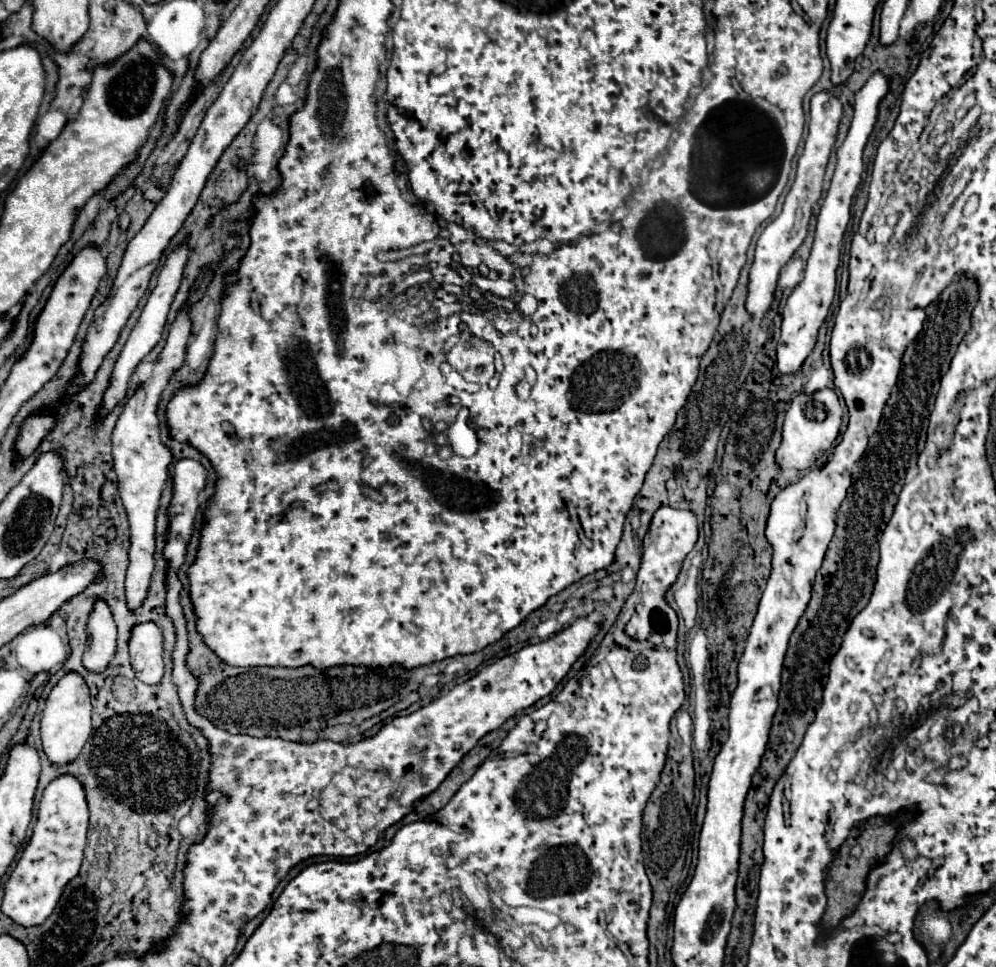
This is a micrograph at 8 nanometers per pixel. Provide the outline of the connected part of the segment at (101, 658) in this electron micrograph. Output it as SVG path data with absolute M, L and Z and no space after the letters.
M97 599L87 619L87 643L83 665L89 671L103 671L115 653L115 621L109 605Z

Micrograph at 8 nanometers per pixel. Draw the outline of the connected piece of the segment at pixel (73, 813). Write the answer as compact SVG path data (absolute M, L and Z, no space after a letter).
M69 773L51 781L43 791L37 823L33 827L33 835L25 847L25 853L21 855L17 867L5 883L1 911L7 917L11 917L19 925L33 927L41 925L45 917L53 913L63 887L79 873L87 841L87 827L89 811L81 781Z

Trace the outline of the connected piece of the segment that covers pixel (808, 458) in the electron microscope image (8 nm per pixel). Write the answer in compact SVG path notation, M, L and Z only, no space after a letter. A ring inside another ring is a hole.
M821 389L815 391L813 395L797 395L787 411L785 423L783 423L783 439L781 445L775 453L775 463L779 465L781 471L787 469L809 469L815 465L815 461L827 451L831 449L833 441L839 435L839 427L841 427L841 417L843 417L843 409L839 403L839 397L835 395L833 389ZM815 407L825 407L829 411L825 421L815 421L813 419L813 411Z

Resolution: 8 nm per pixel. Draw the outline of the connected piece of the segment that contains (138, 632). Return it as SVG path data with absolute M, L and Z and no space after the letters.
M139 623L131 631L129 655L137 679L143 683L159 683L163 677L163 637L155 623Z

